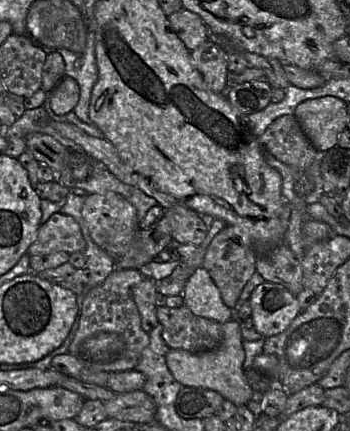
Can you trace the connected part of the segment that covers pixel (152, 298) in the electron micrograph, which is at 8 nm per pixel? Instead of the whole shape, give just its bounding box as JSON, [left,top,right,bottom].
[133,278,159,332]

